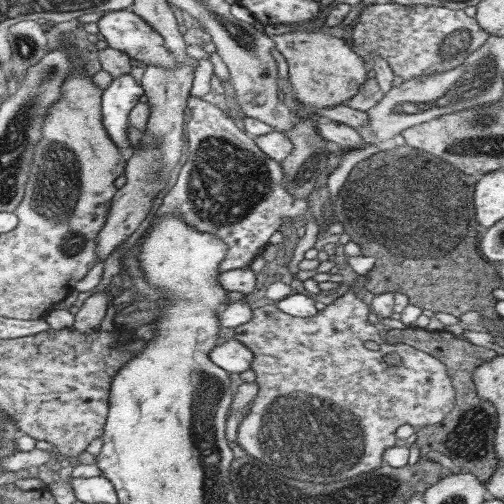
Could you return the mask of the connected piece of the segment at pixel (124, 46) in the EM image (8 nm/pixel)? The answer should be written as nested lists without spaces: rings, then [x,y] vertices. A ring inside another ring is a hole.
[[[130,9],[108,11],[98,19],[97,24],[109,48],[124,52],[130,59],[134,58],[148,66],[156,66],[166,71],[176,71],[181,66],[181,62],[177,62],[177,58],[163,44],[164,38],[160,33],[152,29],[148,21],[144,21],[138,13]]]

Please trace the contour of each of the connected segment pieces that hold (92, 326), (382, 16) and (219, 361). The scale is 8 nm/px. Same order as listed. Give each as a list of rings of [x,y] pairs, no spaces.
[[[107,289],[88,297],[75,315],[75,323],[72,328],[82,333],[96,333],[99,330],[100,322],[106,316],[110,296],[112,296],[112,291]]]
[[[396,3],[366,5],[357,17],[357,24],[352,29],[352,39],[356,47],[352,50],[356,52],[365,63],[370,66],[373,56],[382,56],[387,60],[392,68],[393,74],[404,79],[414,80],[416,76],[429,76],[448,69],[454,69],[462,64],[467,55],[480,49],[480,46],[489,38],[489,34],[480,27],[475,18],[469,17],[464,10],[452,10],[438,6],[428,6],[426,4],[416,4],[416,6],[404,6]]]
[[[228,339],[224,343],[218,342],[216,347],[208,353],[210,360],[215,362],[220,368],[228,372],[244,372],[251,368],[253,354],[250,349],[246,348],[244,343],[236,339]]]

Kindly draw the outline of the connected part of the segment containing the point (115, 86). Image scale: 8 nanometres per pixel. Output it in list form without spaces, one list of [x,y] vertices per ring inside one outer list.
[[[128,74],[113,80],[112,84],[103,90],[102,97],[102,124],[104,124],[104,128],[106,128],[106,132],[108,132],[108,136],[112,139],[112,142],[115,142],[117,146],[126,154],[130,154],[132,151],[132,141],[130,138],[133,137],[133,132],[131,125],[129,124],[129,115],[130,112],[139,104],[139,98],[144,94],[144,90],[142,86],[138,86],[135,82],[132,74]]]

